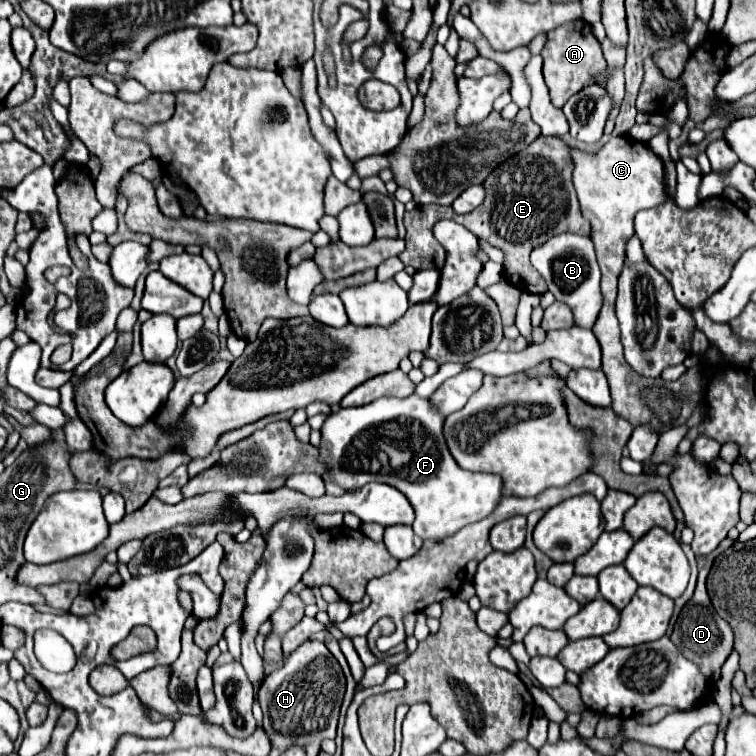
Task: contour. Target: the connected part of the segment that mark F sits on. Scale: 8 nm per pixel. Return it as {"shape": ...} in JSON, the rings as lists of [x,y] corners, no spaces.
{"shape":[[[410,395],[406,399],[382,397],[362,407],[348,407],[328,413],[320,429],[322,439],[318,445],[318,461],[326,467],[326,473],[322,475],[326,495],[342,495],[348,491],[356,491],[372,481],[388,483],[400,489],[412,503],[416,511],[416,521],[412,525],[414,533],[422,539],[432,541],[450,537],[462,527],[488,517],[496,509],[496,503],[500,503],[502,499],[502,477],[492,473],[472,473],[460,469],[454,457],[448,453],[442,435],[442,423],[444,417],[440,417],[434,411],[428,399],[420,399],[418,395]]]}

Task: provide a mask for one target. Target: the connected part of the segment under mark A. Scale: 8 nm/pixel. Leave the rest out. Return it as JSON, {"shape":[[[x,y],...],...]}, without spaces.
{"shape":[[[572,21],[548,31],[548,41],[542,49],[544,57],[544,81],[550,89],[550,99],[556,107],[562,107],[574,93],[578,93],[594,75],[606,69],[606,59],[596,37],[592,37],[590,23]]]}

